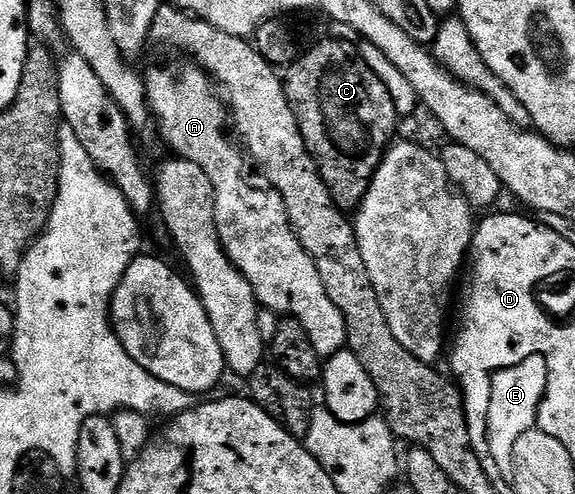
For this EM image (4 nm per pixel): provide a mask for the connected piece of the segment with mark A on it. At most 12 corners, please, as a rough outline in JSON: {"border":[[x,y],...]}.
{"border":[[199,66],[146,75],[173,156],[216,194],[229,261],[261,307],[322,357],[346,321],[283,201],[244,180],[246,155]]}

